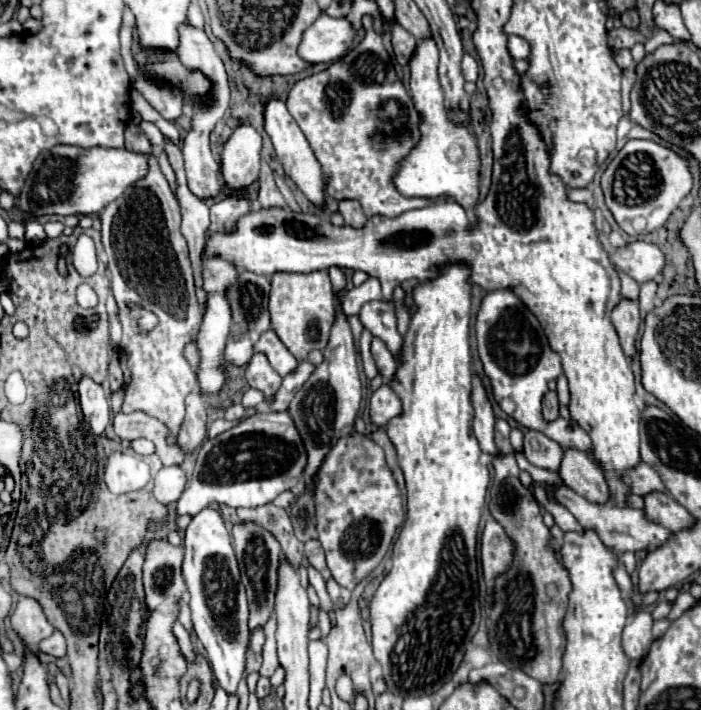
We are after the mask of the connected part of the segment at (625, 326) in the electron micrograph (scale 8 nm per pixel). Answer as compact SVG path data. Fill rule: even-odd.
M620 298L620 302L612 310L612 326L616 328L616 334L620 338L622 350L632 356L636 352L634 342L638 336L640 328L640 310L638 310L638 300L628 300Z

